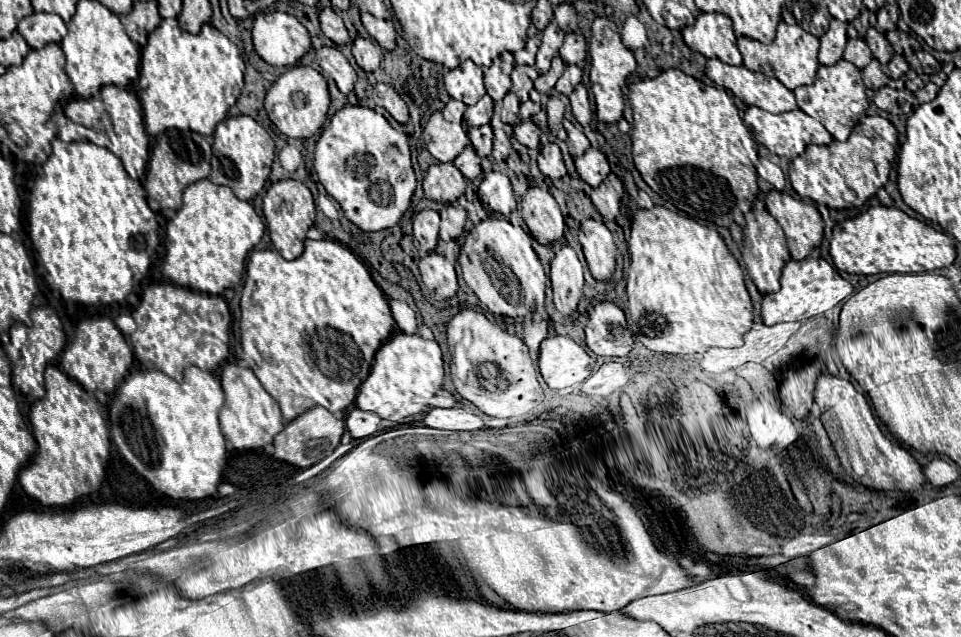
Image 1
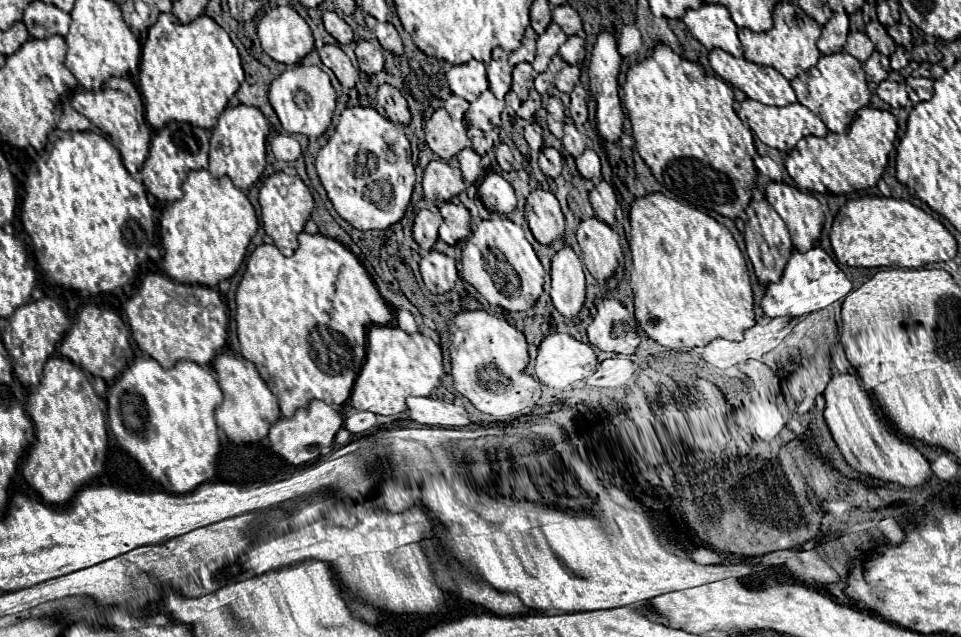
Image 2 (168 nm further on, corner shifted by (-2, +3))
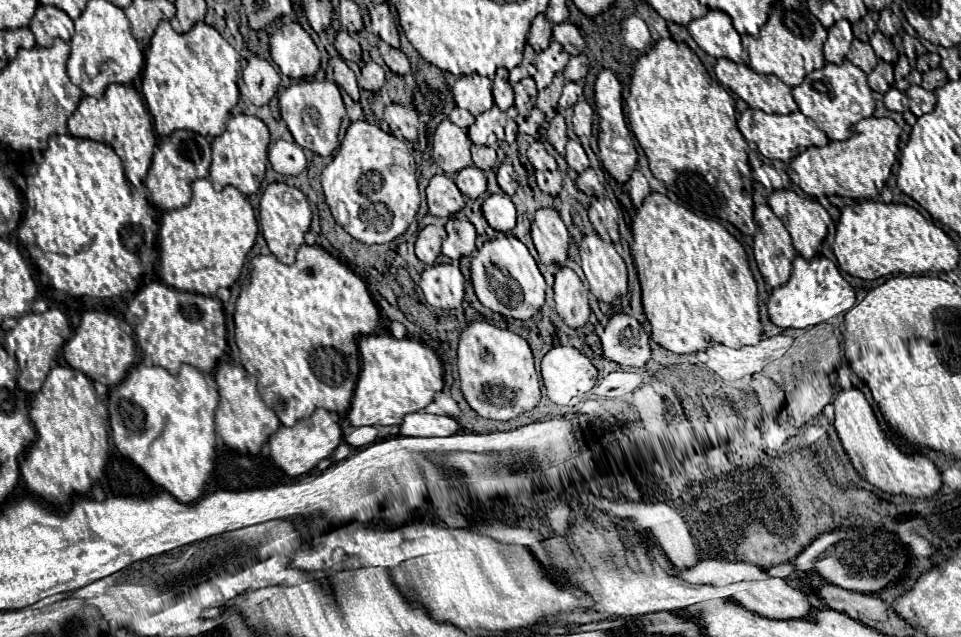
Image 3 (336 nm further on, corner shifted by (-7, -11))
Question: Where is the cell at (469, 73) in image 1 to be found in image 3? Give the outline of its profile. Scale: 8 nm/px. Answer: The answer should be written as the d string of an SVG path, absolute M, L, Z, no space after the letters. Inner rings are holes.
M470 74L462 76L456 80L452 86L454 100L460 108L468 110L472 116L480 116L482 112L490 110L494 106L494 96L492 96L492 82L486 76L480 74Z

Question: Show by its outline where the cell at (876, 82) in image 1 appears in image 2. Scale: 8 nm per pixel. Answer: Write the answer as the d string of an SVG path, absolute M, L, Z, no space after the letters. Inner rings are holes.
M874 51L871 54L871 58L863 64L863 68L865 68L865 74L867 74L867 80L869 82L875 82L875 84L879 84L879 82L883 82L885 78L887 78L888 71L884 69L881 64L881 59L888 59L888 57L883 56L878 51Z

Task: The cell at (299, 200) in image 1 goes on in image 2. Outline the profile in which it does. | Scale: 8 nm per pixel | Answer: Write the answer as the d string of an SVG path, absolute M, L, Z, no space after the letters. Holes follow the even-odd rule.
M275 172L265 180L263 188L259 190L259 204L261 204L261 220L265 234L273 238L281 254L291 256L297 250L297 236L303 230L313 210L311 192L307 190L307 186L299 176L287 176L285 172Z

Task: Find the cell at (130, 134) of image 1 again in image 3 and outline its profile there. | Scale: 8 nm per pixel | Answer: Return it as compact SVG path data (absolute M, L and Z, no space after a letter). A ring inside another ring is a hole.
M110 84L100 100L84 96L68 120L68 132L76 138L88 138L112 146L124 164L126 178L138 190L144 190L144 178L148 174L156 148L156 134L152 130L152 118L144 106L141 93L129 85Z

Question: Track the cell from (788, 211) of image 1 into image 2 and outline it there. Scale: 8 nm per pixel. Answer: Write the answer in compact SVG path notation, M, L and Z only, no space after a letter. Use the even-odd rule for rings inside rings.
M769 182L765 198L775 212L787 224L791 240L799 252L807 252L815 246L823 228L821 204L813 194L801 192L783 182Z

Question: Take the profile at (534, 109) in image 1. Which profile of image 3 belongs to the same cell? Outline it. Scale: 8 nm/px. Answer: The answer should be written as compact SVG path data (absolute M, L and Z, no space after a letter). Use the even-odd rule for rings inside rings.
M533 108L529 117L518 126L518 132L534 136L537 134L541 124L545 121L545 115L538 109Z

